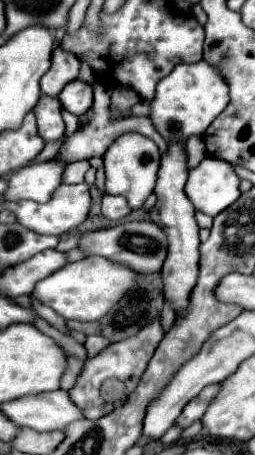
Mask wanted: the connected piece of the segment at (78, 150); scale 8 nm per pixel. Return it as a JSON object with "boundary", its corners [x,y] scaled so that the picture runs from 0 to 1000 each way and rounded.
{"boundary":[[[369,178],[369,231],[361,231],[361,262],[345,266],[337,279],[306,284],[290,297],[259,301],[235,332],[220,336],[212,354],[235,354],[251,363],[267,358],[290,358],[290,354],[322,354],[322,349],[353,349],[353,345],[400,345],[416,336],[416,327],[439,319],[439,310],[455,301],[471,301],[478,292],[502,292],[502,288],[549,288],[565,292],[573,301],[596,301],[627,327],[627,336],[643,341],[651,327],[659,327],[659,314],[612,292],[596,266],[580,266],[580,257],[494,257],[494,262],[471,262],[471,266],[439,266],[431,257],[431,196],[416,187],[400,187],[392,178]]]}

